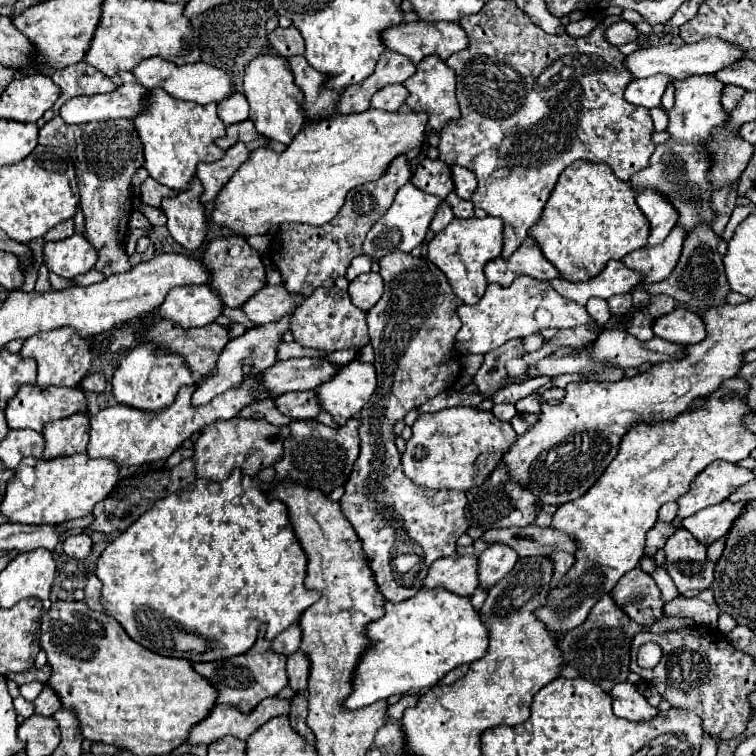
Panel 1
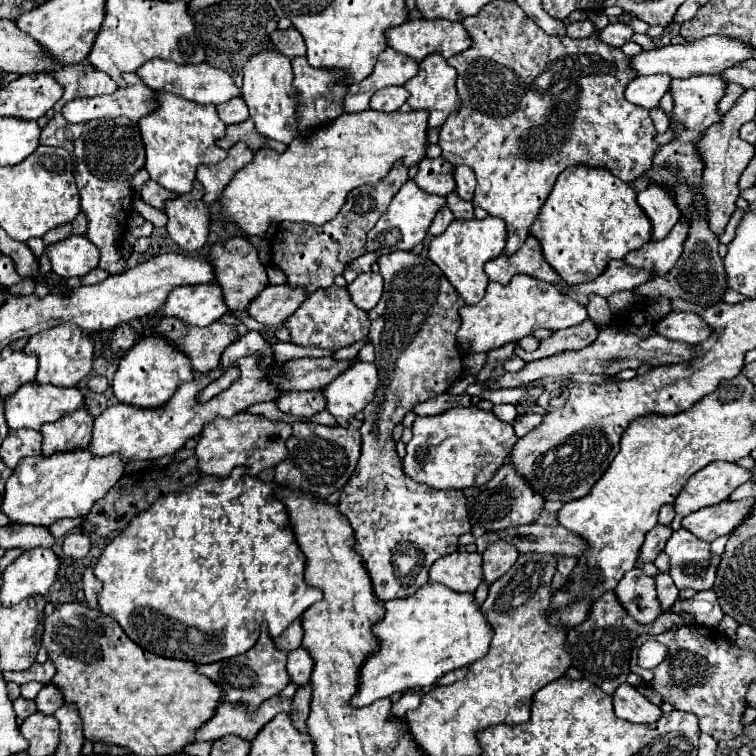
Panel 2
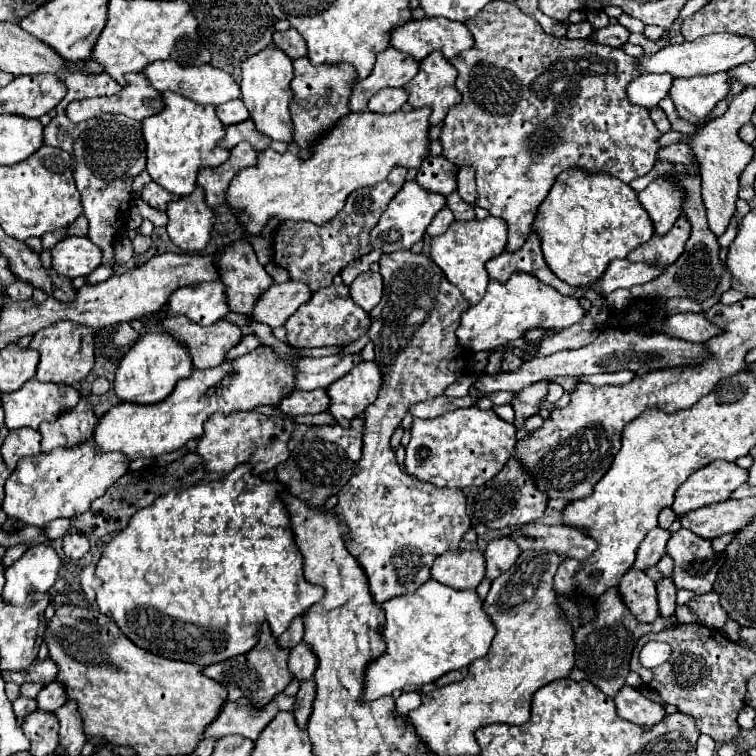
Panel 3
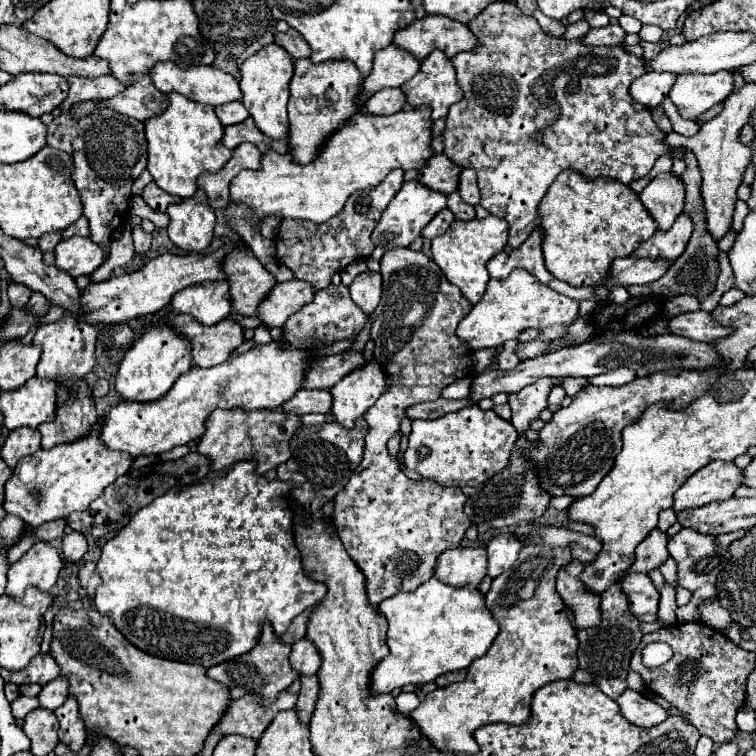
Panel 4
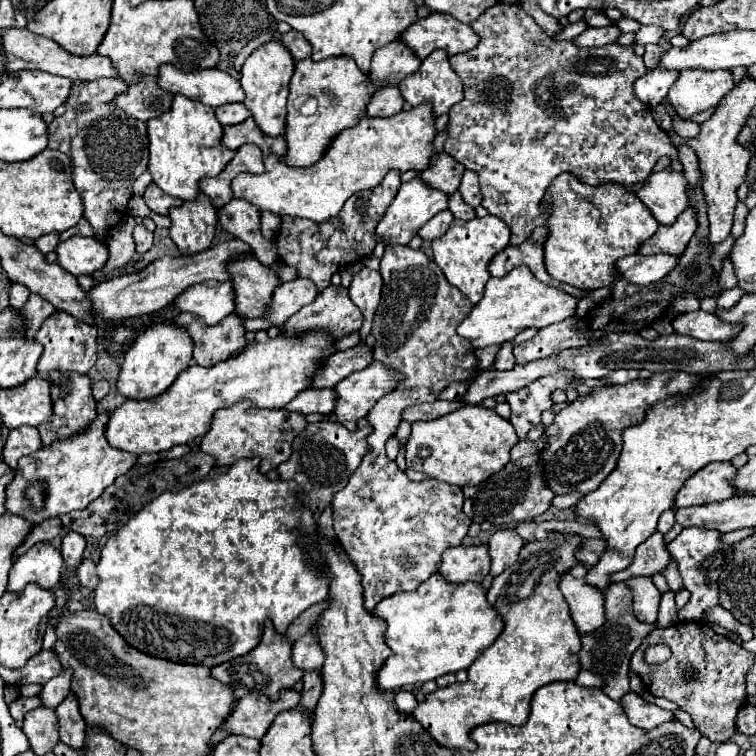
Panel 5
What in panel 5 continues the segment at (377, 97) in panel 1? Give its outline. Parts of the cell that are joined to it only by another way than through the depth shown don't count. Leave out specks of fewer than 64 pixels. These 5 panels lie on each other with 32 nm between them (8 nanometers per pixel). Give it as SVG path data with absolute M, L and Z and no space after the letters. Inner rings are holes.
M396 86L380 88L380 92L374 94L372 102L368 104L368 116L372 118L388 118L402 110L404 98Z

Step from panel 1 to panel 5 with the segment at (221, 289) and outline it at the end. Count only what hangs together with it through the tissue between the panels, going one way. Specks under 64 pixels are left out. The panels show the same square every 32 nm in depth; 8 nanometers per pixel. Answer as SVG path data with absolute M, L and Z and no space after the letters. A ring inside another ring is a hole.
M238 256L228 264L236 292L236 312L244 318L264 318L272 292L280 286L276 270L260 264L254 256Z

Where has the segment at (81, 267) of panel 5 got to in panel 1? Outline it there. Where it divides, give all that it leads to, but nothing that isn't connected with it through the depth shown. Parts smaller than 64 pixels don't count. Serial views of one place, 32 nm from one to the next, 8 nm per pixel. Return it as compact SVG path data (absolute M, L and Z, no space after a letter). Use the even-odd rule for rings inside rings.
M74 234L66 240L60 240L60 242L46 242L44 244L44 260L50 268L50 272L56 272L58 276L62 278L76 278L80 274L86 274L88 270L94 268L96 264L96 250L92 248L92 244L88 244L88 240L84 240L84 236L80 234Z

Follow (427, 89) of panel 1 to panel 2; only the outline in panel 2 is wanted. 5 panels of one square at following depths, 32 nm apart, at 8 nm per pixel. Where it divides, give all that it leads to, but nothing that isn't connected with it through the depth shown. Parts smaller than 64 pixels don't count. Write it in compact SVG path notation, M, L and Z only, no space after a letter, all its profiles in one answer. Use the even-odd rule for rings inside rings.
M430 54L420 62L420 72L404 84L410 92L412 110L428 110L430 128L440 128L456 112L460 98L456 92L456 70L440 54Z

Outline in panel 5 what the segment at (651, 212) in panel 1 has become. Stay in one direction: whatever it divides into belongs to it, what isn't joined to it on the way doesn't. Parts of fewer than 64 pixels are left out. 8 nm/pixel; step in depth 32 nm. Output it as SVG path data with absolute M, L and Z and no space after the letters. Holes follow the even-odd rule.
M670 166L652 172L644 186L636 190L636 196L664 226L674 224L678 214L688 206L688 180L682 172L674 172Z

